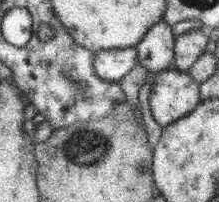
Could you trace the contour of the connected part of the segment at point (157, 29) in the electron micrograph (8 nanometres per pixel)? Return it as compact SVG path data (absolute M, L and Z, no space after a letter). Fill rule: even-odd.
M161 21L152 25L142 40L134 45L141 63L149 73L170 69L174 60L175 37L172 26Z

